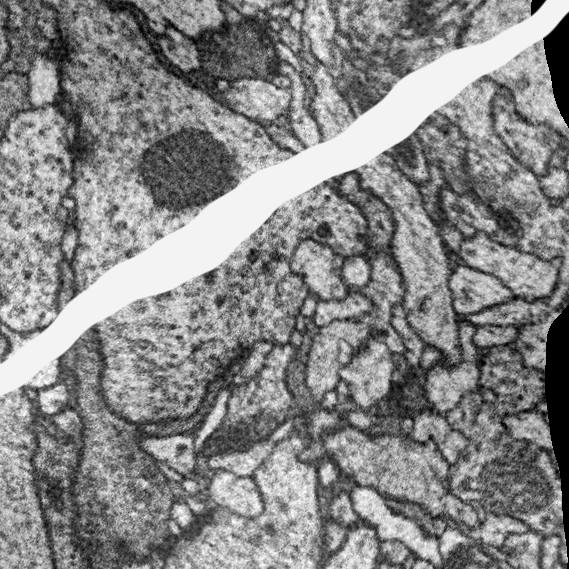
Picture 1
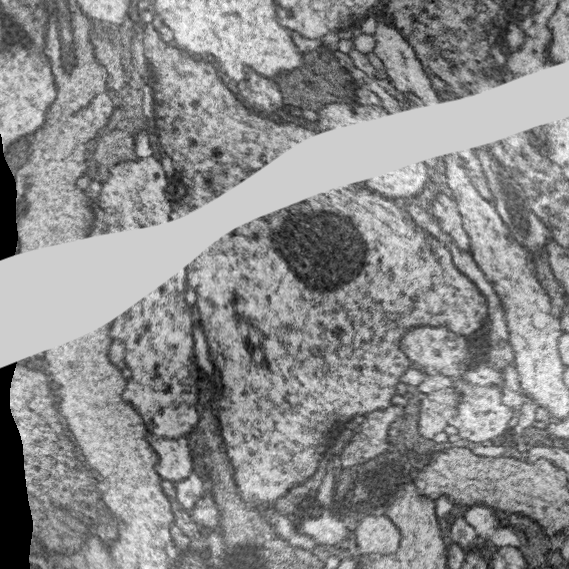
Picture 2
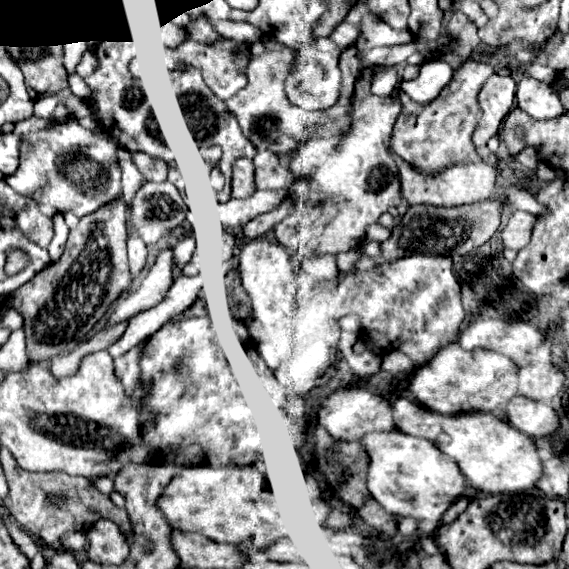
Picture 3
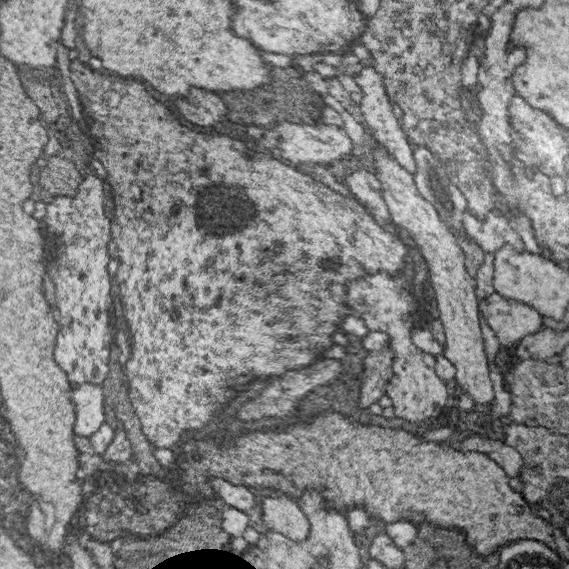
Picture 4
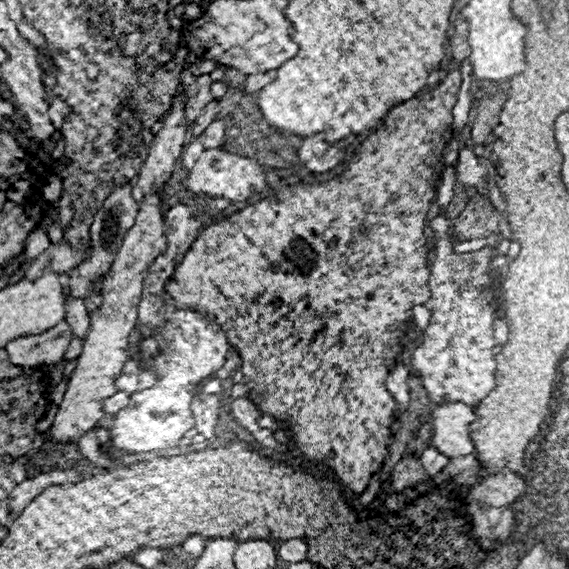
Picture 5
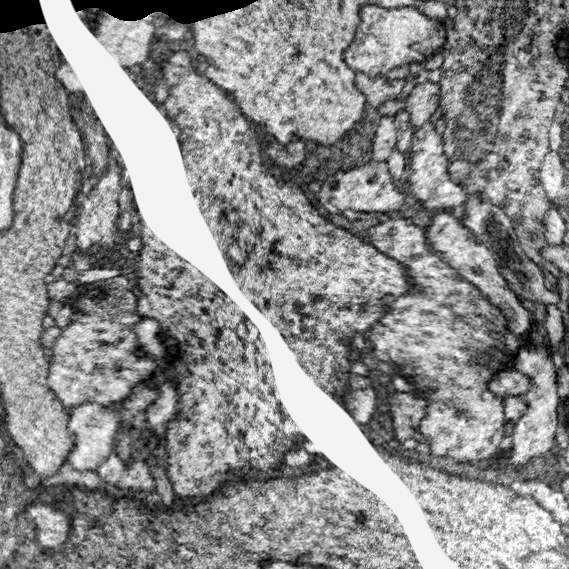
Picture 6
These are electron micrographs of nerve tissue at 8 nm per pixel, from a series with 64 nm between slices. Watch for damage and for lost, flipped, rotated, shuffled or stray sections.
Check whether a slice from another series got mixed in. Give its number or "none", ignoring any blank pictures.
3

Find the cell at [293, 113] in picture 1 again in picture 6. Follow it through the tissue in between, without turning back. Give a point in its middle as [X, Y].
[445, 343]

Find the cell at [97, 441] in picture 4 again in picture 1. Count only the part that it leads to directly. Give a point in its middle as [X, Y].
[53, 401]

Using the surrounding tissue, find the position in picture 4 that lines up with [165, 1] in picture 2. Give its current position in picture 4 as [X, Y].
[90, 34]

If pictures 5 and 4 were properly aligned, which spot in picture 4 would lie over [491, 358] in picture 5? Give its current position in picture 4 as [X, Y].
[59, 324]

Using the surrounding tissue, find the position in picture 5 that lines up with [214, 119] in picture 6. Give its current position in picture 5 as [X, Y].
[408, 134]

